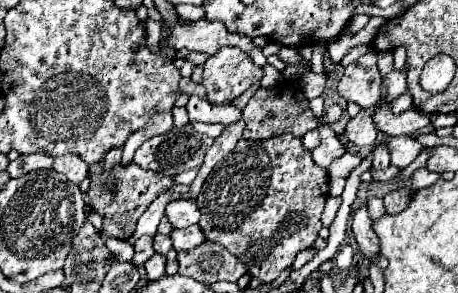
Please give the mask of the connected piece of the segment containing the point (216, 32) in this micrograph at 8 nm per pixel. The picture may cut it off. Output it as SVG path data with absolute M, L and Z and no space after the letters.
M206 18L192 22L188 26L178 22L174 28L170 28L170 34L172 36L168 38L166 44L170 44L176 50L186 48L186 50L196 50L196 52L204 52L204 54L212 56L224 46L236 46L236 48L244 50L246 54L250 54L254 64L258 64L260 68L266 64L262 50L254 48L252 38L248 38L244 34L228 32L222 22L208 22Z

